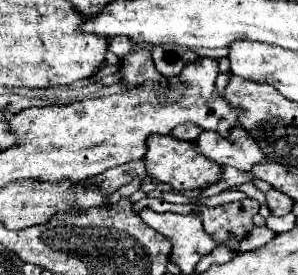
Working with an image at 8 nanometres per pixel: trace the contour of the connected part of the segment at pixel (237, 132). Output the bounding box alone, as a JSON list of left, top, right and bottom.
[196,126,266,172]

